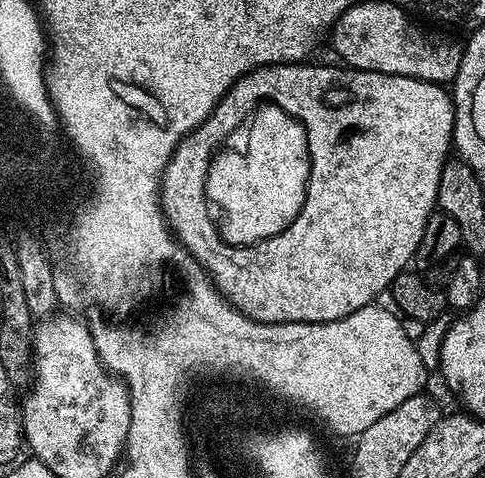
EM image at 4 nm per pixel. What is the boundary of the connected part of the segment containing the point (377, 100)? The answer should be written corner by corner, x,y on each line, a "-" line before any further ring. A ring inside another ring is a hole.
303,62
303,63
301,63
301,64
265,64
265,65
264,65
264,66
260,66
260,67
259,67
259,68
254,68
254,69
253,69
253,70
252,70
252,71
250,71
250,72
245,72
245,73
244,73
244,74
243,74
243,76
242,76
242,77
241,77
241,78
239,78
239,79
238,79
238,80
235,80
235,81
234,81
234,84
233,84
233,85
232,85
232,86
231,86
231,88
227,88
227,90
226,90
226,93
224,93
224,94
223,94
223,95
222,95
222,97
220,97
220,99
219,99
219,101
218,101
218,103
217,103
217,104
215,104
215,105
213,105
213,107
211,107
211,109
210,109
210,116
209,116
209,117
208,117
208,119
207,119
207,120
204,120
204,121
203,121
203,122
202,122
202,124
201,124
201,125
200,125
200,126
196,126
196,127
195,127
195,128
191,128
191,129
189,129
189,131
187,131
187,133
186,133
186,135
185,135
185,136
183,136
183,137
181,137
181,139
179,139
179,141
178,141
178,145
177,145
177,146
176,146
176,150
175,150
175,151
174,151
174,152
172,152
172,153
170,153
170,161
169,161
169,162
168,162
168,166
167,166
167,167
166,167
166,169
164,169
164,175
163,175
163,177
162,177
162,182
161,182
161,185
160,185
160,203
161,203
161,205
162,205
162,214
163,214
163,217
164,217
164,220
165,220
165,223
166,223
166,224
167,224
167,225
168,225
168,228
171,228
171,230
172,230
172,231
174,231
174,232
175,232
175,234
176,234
176,235
178,235
178,236
175,236
175,237
176,237
176,240
177,240
177,243
179,243
179,244
181,244
181,245
182,245
182,247
183,247
183,248
187,248
187,249
188,249
188,250
189,250
189,252
190,252
190,253
192,253
192,254
193,254
193,256
194,256
194,258
195,258
195,260
197,260
197,261
198,261
198,263
199,263
199,264
201,264
201,265
202,265
202,267
203,267
203,268
205,268
205,270
206,270
206,275
207,275
207,276
209,276
209,277
210,277
210,279
211,279
211,281
212,281
212,283
213,283
213,285
214,285
214,287
215,287
215,289
216,289
216,291
217,291
217,292
218,292
218,293
219,293
219,294
221,294
221,296
223,296
223,297
224,297
224,298
225,298
225,300
226,300
226,301
228,301
228,303
230,303
230,305
231,305
231,306
233,306
233,308
235,308
235,309
236,309
236,310
240,310
240,311
241,311
241,312
243,312
243,314
245,314
245,315
246,315
246,316
247,316
247,317
248,317
248,318
252,318
252,319
253,319
253,320
255,320
255,321
256,321
256,322
264,322
264,323
265,323
265,324
266,324
266,325
268,325
268,326
281,326
281,325
284,325
284,324
287,324
287,323
288,323
288,322
304,322
304,323
305,323
305,324
323,324
323,323
324,323
324,322
332,322
332,321
333,321
333,320
339,320
339,319
340,319
340,318
344,318
344,317
345,317
345,316
347,316
347,315
348,315
348,314
352,314
352,313
353,313
353,312
355,312
355,311
356,311
356,310
360,310
360,309
361,309
361,308
367,308
367,307
368,307
368,305
369,305
369,304
373,304
373,303
375,303
375,301
377,301
377,299
378,299
378,296
379,296
379,295
380,295
380,294
381,294
381,292
384,292
384,291
387,291
387,289
389,289
389,286
390,286
390,283
392,283
392,282
393,282
393,281
394,281
394,280
395,280
395,279
396,279
396,277
398,277
398,276
399,276
399,275
400,275
400,273
402,273
402,272
403,272
403,271
404,271
404,269
405,269
405,268
406,268
406,267
407,267
407,265
409,265
409,264
410,264
410,263
411,263
411,261
413,261
413,259
414,259
414,255
415,255
415,254
416,254
416,250
417,250
417,249
418,249
418,247
419,247
419,246
420,246
420,238
424,238
424,226
428,226
428,218
429,218
429,217
430,217
430,216
431,216
431,215
432,215
432,213
434,213
434,211
435,211
435,210
436,210
436,205
437,205
437,202
438,202
438,191
439,191
439,190
440,190
440,174
441,174
441,173
442,173
442,170
443,170
443,168
444,168
444,166
445,166
445,165
446,165
446,161
447,161
447,159
448,159
448,157
449,157
449,156
450,156
450,155
451,155
451,152
452,152
452,141
453,141
453,138
454,138
454,102
453,102
453,99
452,99
452,96
451,96
451,93
450,93
450,92
449,92
449,91
447,91
447,89
446,89
446,88
445,88
445,87
443,87
443,85
441,85
441,84
434,84
434,83
433,83
433,82
432,82
432,81
431,81
431,80
421,80
421,79
420,79
420,78
408,78
408,77
407,77
407,76
397,76
397,75
396,75
396,74
380,74
380,73
379,73
379,72
362,72
362,71
360,71
360,69
359,69
359,68
348,68
348,67
345,67
345,66
337,66
337,67
338,67
338,68
333,68
333,66
332,66
332,65
330,65
330,64
314,64
314,63
315,63
315,62
-
246,100
254,100
254,101
253,101
253,102
269,102
269,103
271,103
271,104
275,104
275,105
276,105
276,106
280,106
280,110
284,110
284,111
285,111
285,112
287,112
287,114
288,114
288,115
289,115
289,116
294,116
294,117
295,117
295,118
296,118
296,119
297,119
297,120
299,120
299,122
300,122
300,123
302,123
302,124
303,124
303,125
304,125
304,127
306,127
306,137
307,137
307,138
308,138
308,150
309,150
309,151
310,151
310,163
311,163
311,165
312,165
312,174
311,174
311,175
310,175
310,177
309,177
309,178
308,178
308,186
307,186
307,187
306,187
306,197
305,197
305,198
304,198
304,206
303,206
303,207
302,207
302,209
301,209
301,210
300,210
300,214
299,214
299,215
298,215
298,217
296,217
296,218
295,218
295,219
294,219
294,220
293,220
293,222
291,222
291,224
289,224
289,225
288,225
288,227
287,227
287,228
285,228
285,229
284,229
284,231
283,231
283,232
281,232
281,233
280,233
280,234
276,234
276,235
275,235
275,236
273,236
273,237
272,237
272,238
268,238
268,239
267,239
267,240
261,240
261,241
260,241
260,242
259,242
259,244
247,244
247,245
245,245
245,246
239,246
239,245
237,245
237,244
227,244
227,243
226,243
226,241
225,241
225,240
223,240
223,239
222,239
222,234
221,234
221,231
219,231
219,229
218,229
218,228
217,228
217,227
216,227
216,224
215,224
215,221
214,221
214,224
213,224
213,222
212,222
212,221
210,221
210,212
211,212
211,213
212,213
212,208
211,208
211,205
210,205
210,204
209,204
209,203
208,203
208,201
207,201
207,199
206,199
206,182
205,182
205,179
203,179
203,177
202,177
202,176
201,176
201,175
199,175
199,173
198,173
198,176
197,176
197,174
196,174
196,173
194,173
194,172
190,172
190,164
202,164
202,165
201,165
201,166
206,166
206,165
209,165
209,163
210,163
210,161
211,161
211,160
213,160
213,159
214,159
214,157
215,157
215,155
216,155
216,153
217,153
217,152
218,152
218,151
219,151
219,149
221,149
221,148
222,148
222,147
223,147
223,145
225,145
225,144
226,144
226,143
227,143
227,140
226,140
226,132
234,132
234,131
235,131
235,132
234,132
234,133
237,133
237,132
238,132
238,131
239,131
239,129
241,129
241,128
242,128
242,127
243,127
243,124
244,124
244,121
245,121
245,120
246,120
246,119
247,119
247,116
248,116
248,108
247,108
247,112
246,112

